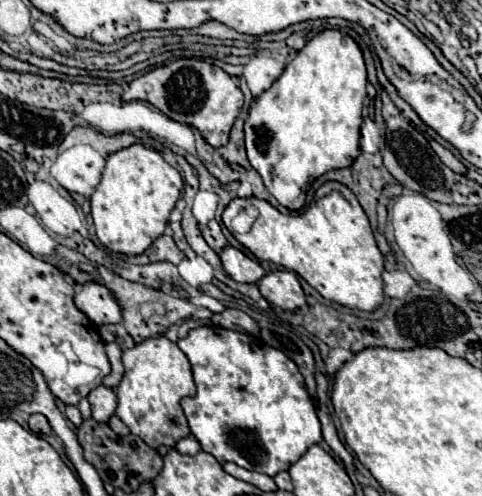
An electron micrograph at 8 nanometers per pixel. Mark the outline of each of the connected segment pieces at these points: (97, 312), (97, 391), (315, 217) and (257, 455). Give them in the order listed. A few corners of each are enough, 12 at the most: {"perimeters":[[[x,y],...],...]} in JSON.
{"perimeters":[[[88,280],[74,296],[96,326],[120,324],[116,294]],[[100,384],[88,394],[92,418],[108,422],[116,410],[116,394]],[[340,192],[304,214],[260,216],[234,238],[324,298],[378,308],[384,258]],[[246,332],[178,346],[180,402],[220,464],[276,476],[320,420],[298,366]]]}

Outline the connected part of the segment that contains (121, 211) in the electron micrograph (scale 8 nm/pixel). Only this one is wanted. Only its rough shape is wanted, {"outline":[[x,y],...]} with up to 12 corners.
{"outline":[[132,144],[92,194],[98,240],[142,254],[166,228],[182,178]]}

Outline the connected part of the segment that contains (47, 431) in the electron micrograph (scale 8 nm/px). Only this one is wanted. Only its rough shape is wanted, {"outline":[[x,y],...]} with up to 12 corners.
{"outline":[[32,414],[28,426],[34,434],[50,436],[52,428],[44,414]]}

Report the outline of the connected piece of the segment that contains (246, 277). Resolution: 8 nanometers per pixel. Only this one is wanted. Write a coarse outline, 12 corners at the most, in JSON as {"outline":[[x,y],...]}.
{"outline":[[222,250],[224,270],[236,282],[258,282],[266,274],[242,250]]}

